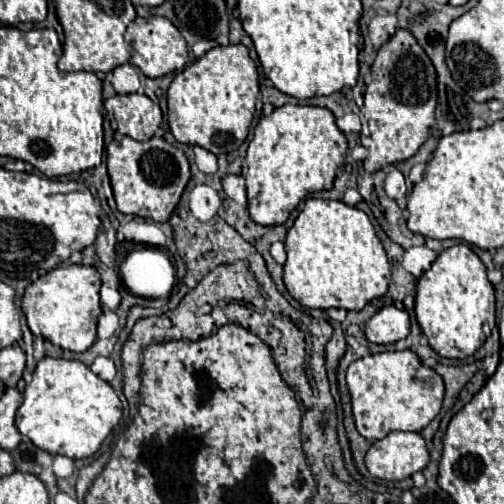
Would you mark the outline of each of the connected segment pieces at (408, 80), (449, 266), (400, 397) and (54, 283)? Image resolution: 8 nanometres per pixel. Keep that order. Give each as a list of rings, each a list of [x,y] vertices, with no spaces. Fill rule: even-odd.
[[[398,30],[376,54],[370,80],[364,92],[364,106],[360,109],[362,123],[360,144],[368,150],[363,167],[374,174],[386,166],[408,160],[428,140],[430,126],[436,124],[436,72],[408,30]]]
[[[456,244],[440,252],[418,280],[414,310],[430,346],[440,356],[462,360],[474,354],[496,326],[494,302],[494,286],[486,278],[484,264],[466,244]]]
[[[386,350],[354,360],[346,372],[346,386],[356,430],[370,442],[392,430],[420,432],[440,412],[444,398],[442,376],[424,366],[414,350]]]
[[[56,266],[54,270],[32,282],[22,296],[22,312],[28,320],[28,328],[32,330],[32,334],[42,336],[64,350],[88,350],[96,340],[98,316],[102,314],[100,286],[100,276],[92,266]]]

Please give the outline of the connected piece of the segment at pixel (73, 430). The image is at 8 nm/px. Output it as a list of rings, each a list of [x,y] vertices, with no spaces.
[[[42,358],[36,364],[34,378],[24,390],[24,400],[18,408],[16,428],[28,436],[34,446],[68,458],[92,456],[104,438],[122,418],[122,402],[114,388],[98,378],[86,364],[64,358]]]

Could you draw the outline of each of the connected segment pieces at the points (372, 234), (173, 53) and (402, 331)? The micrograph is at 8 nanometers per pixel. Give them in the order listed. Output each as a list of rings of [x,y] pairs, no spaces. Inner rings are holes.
[[[308,198],[292,228],[288,230],[284,246],[288,254],[284,262],[284,284],[288,292],[306,308],[326,310],[336,306],[344,310],[362,310],[370,300],[386,294],[388,290],[390,262],[370,218],[354,206],[346,206],[342,200]]]
[[[162,16],[136,18],[126,32],[130,36],[130,46],[132,46],[132,64],[136,64],[148,78],[160,78],[184,68],[188,58],[188,46],[180,30],[168,18]]]
[[[384,306],[366,322],[364,334],[370,342],[394,344],[410,334],[408,312],[396,306]]]

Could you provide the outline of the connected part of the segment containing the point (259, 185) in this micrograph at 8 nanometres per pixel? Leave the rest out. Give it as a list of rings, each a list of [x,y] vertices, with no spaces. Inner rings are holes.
[[[284,104],[274,108],[270,116],[262,116],[254,128],[254,138],[246,152],[246,190],[248,190],[248,210],[254,222],[262,226],[284,224],[290,212],[298,206],[298,202],[312,192],[330,190],[336,170],[344,164],[348,152],[348,142],[340,128],[334,122],[334,114],[328,108],[320,106],[298,106],[298,104]]]

